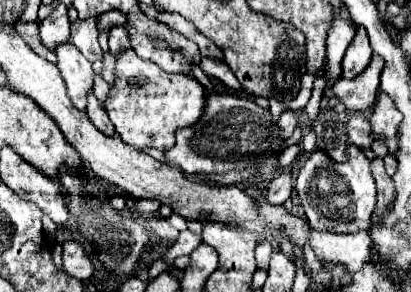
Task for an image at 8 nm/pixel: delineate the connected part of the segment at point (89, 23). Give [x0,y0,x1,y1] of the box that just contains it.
[71,16,103,60]

